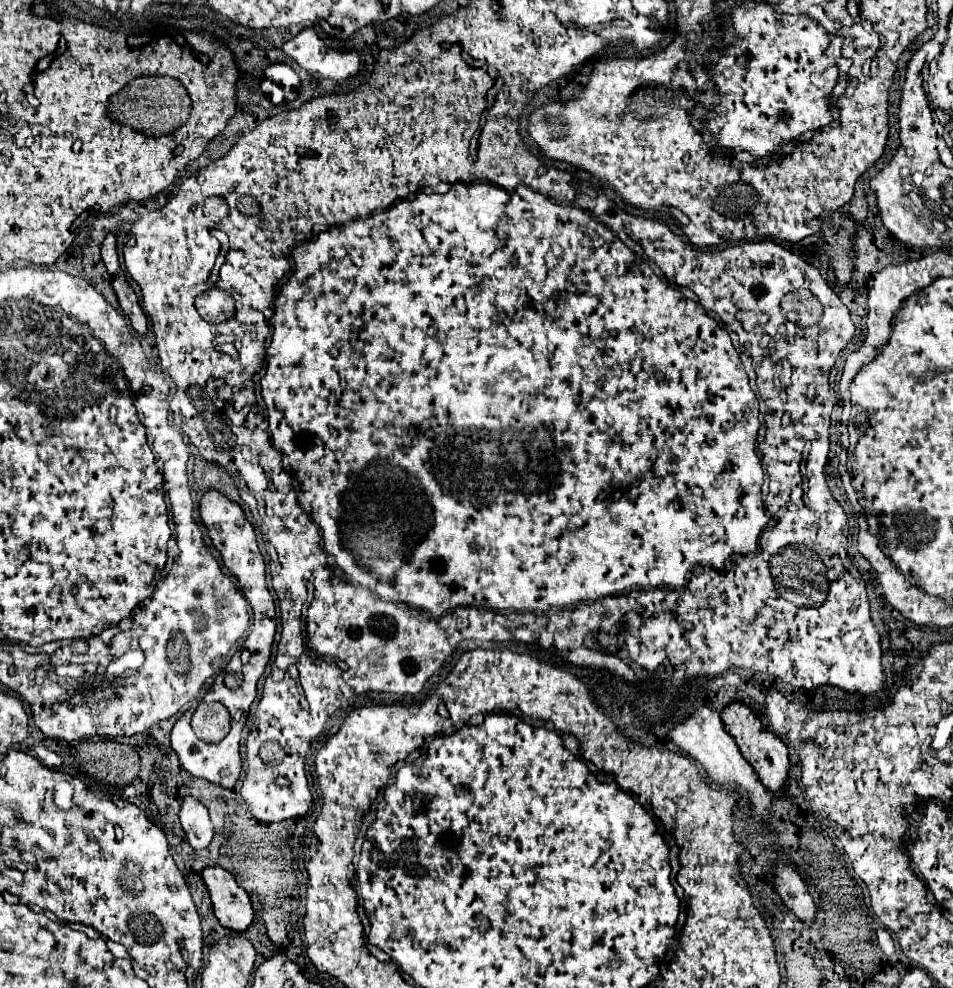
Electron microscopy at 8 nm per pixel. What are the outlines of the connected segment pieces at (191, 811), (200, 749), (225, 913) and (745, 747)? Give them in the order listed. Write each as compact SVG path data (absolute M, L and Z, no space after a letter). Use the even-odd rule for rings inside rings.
M187 795L181 803L179 819L181 819L181 827L187 835L187 841L193 849L205 849L211 843L213 827L209 821L207 807L201 801Z
M233 723L233 731L221 741L221 743L215 743L215 745L203 745L201 739L197 739L193 735L191 729L177 729L177 725L173 727L171 731L171 747L173 751L177 753L179 757L179 763L183 765L185 771L189 771L193 777L199 777L199 779L207 779L215 785L221 785L221 787L227 787L227 789L233 789L237 779L239 779L239 773L241 773L241 755L239 755L239 735L241 735L241 729L243 729L243 723L239 723L241 727L235 727L237 723Z
M205 867L201 877L209 891L213 911L219 923L233 931L245 931L253 921L251 899L235 883L233 875L223 867Z
M729 703L723 711L721 711L721 719L725 723L727 733L735 739L741 755L747 759L749 765L753 765L755 773L761 777L761 783L777 793L777 797L783 795L783 785L787 781L787 773L789 773L789 755L787 755L787 745L775 735L771 733L761 719L743 703Z

